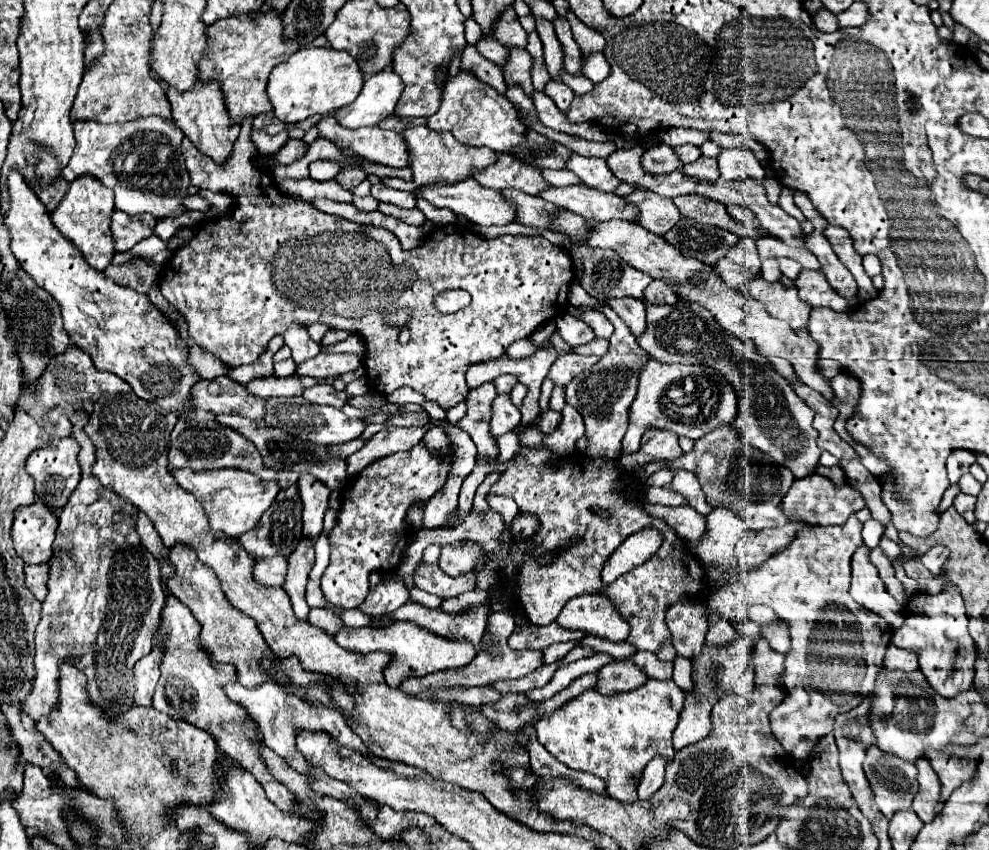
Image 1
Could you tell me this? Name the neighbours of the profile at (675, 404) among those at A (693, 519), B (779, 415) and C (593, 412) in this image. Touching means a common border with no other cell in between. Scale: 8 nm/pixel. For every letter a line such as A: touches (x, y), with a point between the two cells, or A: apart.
A: apart
B: touches (706, 366)
C: touches (631, 404)

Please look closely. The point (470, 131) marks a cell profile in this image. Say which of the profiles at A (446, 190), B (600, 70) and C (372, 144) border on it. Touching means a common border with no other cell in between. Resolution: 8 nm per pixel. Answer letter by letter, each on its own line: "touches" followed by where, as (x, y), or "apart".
A: apart
B: apart
C: apart

